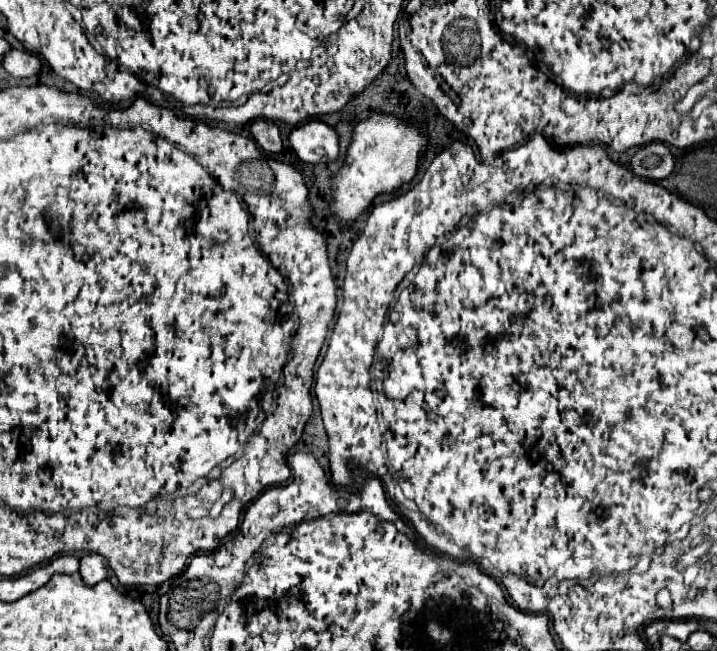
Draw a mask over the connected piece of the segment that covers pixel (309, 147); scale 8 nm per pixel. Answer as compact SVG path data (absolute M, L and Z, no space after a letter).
M310 121L290 133L290 145L306 163L332 163L338 159L338 131L322 121Z

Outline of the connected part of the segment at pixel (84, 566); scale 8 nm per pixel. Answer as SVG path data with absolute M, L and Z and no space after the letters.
M84 555L80 559L80 575L88 587L100 583L102 579L106 579L104 559L100 555Z

